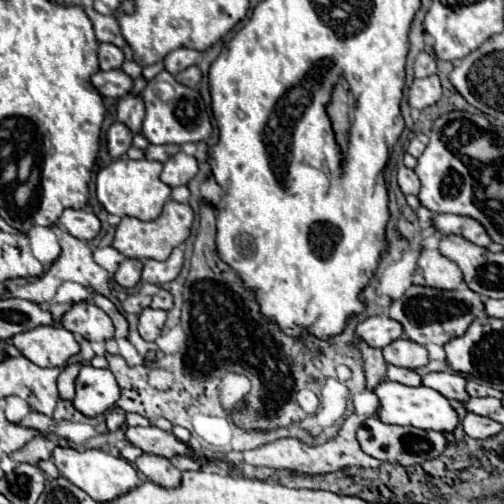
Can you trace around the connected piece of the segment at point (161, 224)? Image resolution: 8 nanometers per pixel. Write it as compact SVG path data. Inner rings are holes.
M168 201L160 213L158 219L154 221L140 221L134 217L124 217L120 221L120 225L116 227L116 235L112 241L112 247L116 251L120 251L124 257L130 259L156 259L156 261L164 261L168 259L170 251L174 247L178 247L180 243L184 243L190 235L190 227L194 221L194 213L190 209L190 205L186 203L176 203L176 201Z

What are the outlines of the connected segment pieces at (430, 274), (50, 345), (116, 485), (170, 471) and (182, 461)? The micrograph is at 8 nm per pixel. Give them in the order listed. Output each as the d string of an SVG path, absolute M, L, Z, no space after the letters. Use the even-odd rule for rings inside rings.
M426 249L426 251L422 251L422 255L418 259L412 281L416 285L452 291L452 289L460 287L462 271L458 269L456 263L452 263L450 259L440 255L438 249Z
M50 325L48 327L36 327L32 331L24 331L20 335L14 335L12 343L24 357L28 357L38 367L64 367L68 357L80 351L80 345L76 343L76 339L70 331L66 331L64 327L50 327Z
M56 447L54 453L54 465L58 467L60 475L64 475L66 479L70 479L76 487L80 487L82 491L86 491L92 499L96 501L110 501L116 499L118 495L130 491L132 487L140 485L138 473L136 469L122 457L114 457L102 449L72 449L72 447Z
M142 453L134 465L154 483L164 485L164 487L174 487L180 483L180 471L162 455L150 455L150 453Z
M174 455L170 461L172 461L180 471L186 471L186 469L200 469L200 465L198 465L194 459L188 459L186 455Z

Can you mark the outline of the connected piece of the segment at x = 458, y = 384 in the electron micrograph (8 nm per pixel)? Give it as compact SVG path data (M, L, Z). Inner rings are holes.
M428 373L422 377L422 385L442 393L446 399L468 399L468 393L464 393L464 375L460 373Z

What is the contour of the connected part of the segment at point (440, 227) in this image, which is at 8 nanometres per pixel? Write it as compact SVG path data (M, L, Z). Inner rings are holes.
M432 215L432 227L442 233L442 235L460 235L474 245L488 247L490 237L484 231L484 227L470 219L470 217L460 217L460 215Z

